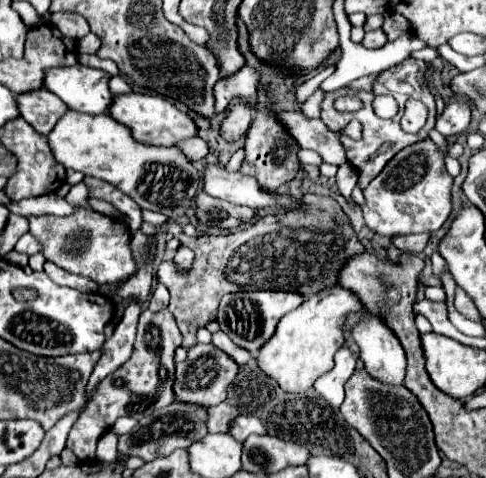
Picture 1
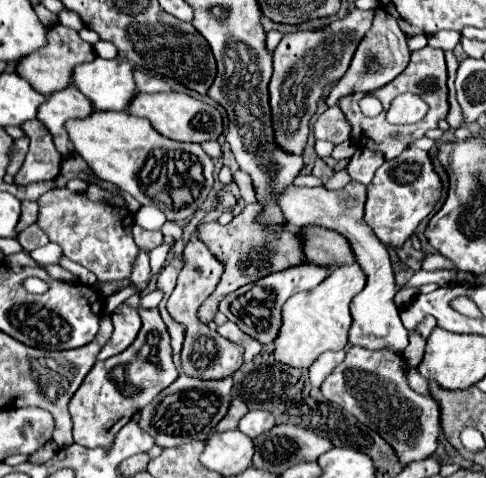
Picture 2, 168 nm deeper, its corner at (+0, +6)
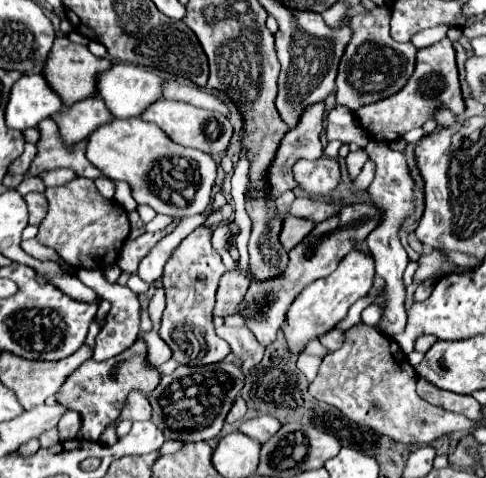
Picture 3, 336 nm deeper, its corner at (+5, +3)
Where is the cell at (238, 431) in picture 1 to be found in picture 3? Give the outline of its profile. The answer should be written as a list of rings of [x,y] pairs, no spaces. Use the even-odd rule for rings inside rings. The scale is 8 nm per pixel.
[[[254,417],[254,419],[248,419],[240,425],[240,431],[244,435],[256,439],[258,443],[268,441],[278,429],[280,429],[280,423],[274,417]]]

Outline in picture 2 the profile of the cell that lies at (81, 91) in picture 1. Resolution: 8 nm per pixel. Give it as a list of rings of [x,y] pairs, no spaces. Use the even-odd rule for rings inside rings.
[[[95,58],[93,62],[79,64],[75,68],[73,86],[79,88],[93,102],[97,110],[127,110],[129,100],[133,100],[133,96],[137,94],[133,72],[135,72],[133,64],[129,64],[129,60],[125,58],[113,58],[113,60]]]

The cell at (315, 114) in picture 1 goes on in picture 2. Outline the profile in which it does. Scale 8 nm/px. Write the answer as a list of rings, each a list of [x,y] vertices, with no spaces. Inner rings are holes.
[[[377,8],[371,30],[365,34],[365,38],[357,46],[347,74],[331,88],[327,104],[333,106],[341,96],[349,96],[355,92],[373,92],[373,90],[383,88],[385,84],[393,82],[407,68],[409,56],[411,56],[411,50],[407,46],[407,36],[401,32],[397,20],[393,16],[389,16],[389,12],[385,12],[385,8]]]

